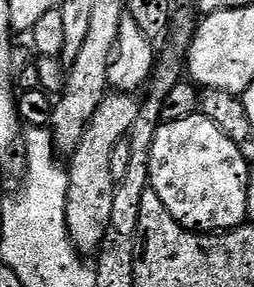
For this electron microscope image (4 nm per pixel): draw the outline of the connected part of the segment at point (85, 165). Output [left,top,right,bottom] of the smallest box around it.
[66,91,139,254]

